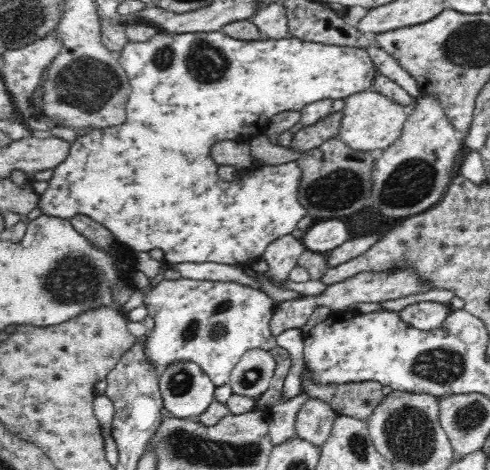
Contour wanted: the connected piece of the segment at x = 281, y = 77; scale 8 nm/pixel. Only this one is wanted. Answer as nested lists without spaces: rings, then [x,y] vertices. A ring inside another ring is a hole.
[[[161,31],[146,42],[127,40],[124,49],[120,51],[118,62],[127,74],[131,94],[127,100],[127,120],[123,125],[116,125],[104,129],[92,129],[79,136],[70,146],[68,156],[56,168],[52,169],[52,177],[47,180],[48,187],[39,197],[39,210],[44,216],[70,220],[76,216],[89,216],[92,220],[105,226],[122,245],[129,246],[135,252],[150,253],[160,250],[164,253],[163,261],[167,264],[182,264],[182,262],[216,262],[243,267],[260,260],[269,244],[288,236],[296,230],[298,222],[308,216],[308,209],[302,205],[298,198],[300,180],[302,180],[302,167],[296,162],[284,164],[267,164],[255,167],[252,171],[241,173],[231,182],[223,181],[218,175],[219,164],[212,157],[212,146],[222,141],[234,141],[248,134],[263,134],[268,128],[271,119],[278,114],[289,111],[302,111],[307,105],[322,99],[346,98],[352,94],[370,91],[378,74],[376,63],[368,53],[367,48],[353,48],[352,46],[333,46],[320,42],[307,42],[298,38],[284,38],[280,40],[237,40],[227,36],[225,32],[183,32],[184,34],[171,34]]]

